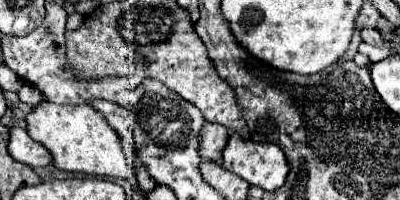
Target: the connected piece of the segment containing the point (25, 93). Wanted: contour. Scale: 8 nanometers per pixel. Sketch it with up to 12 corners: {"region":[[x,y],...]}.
{"region":[[32,85],[18,93],[22,103],[36,107],[44,101],[42,93]]}

